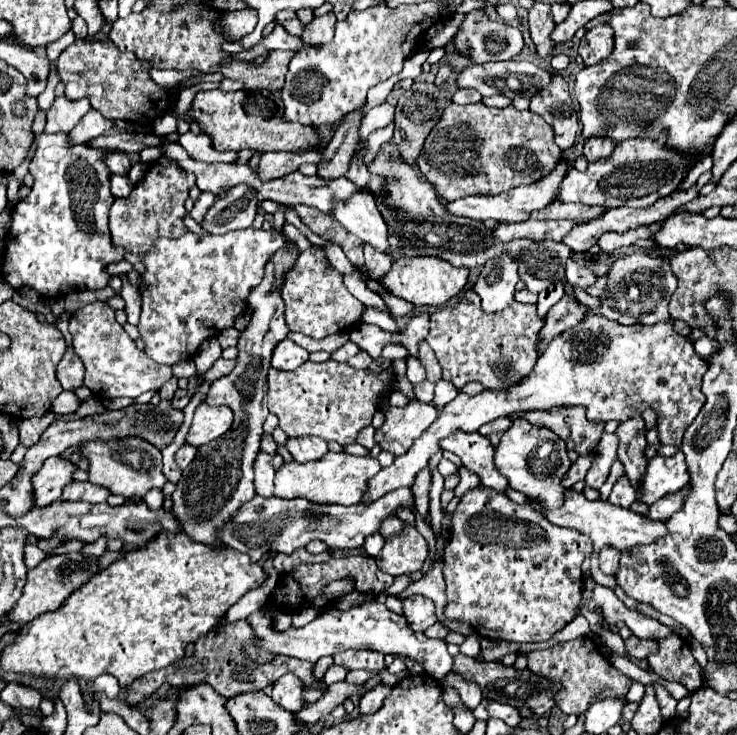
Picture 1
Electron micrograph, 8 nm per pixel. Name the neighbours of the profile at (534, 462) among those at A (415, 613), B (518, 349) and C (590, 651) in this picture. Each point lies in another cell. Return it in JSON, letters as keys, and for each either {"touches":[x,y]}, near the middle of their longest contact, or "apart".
{"A":"apart","B":"apart","C":"apart"}

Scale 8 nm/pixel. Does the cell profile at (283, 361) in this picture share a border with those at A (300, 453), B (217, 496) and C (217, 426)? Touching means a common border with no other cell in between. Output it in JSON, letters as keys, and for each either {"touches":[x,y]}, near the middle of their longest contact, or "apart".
{"A":"apart","B":{"touches":[274,348]},"C":"apart"}

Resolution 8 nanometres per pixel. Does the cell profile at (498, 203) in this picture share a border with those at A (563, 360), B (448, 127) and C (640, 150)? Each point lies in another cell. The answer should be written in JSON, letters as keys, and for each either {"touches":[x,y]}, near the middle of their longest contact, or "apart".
{"A":"apart","B":{"touches":[507,189]},"C":{"touches":[560,182]}}

